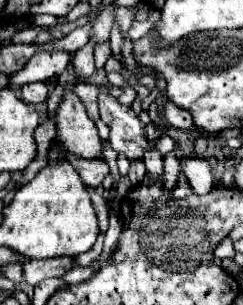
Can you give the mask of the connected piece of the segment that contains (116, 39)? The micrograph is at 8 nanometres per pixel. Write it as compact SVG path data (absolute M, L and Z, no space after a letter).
M114 21L114 25L110 34L110 47L112 53L116 56L116 58L120 61L122 67L126 70L126 66L121 55L122 41L123 39L122 34L120 33L120 27L118 27L118 23Z

